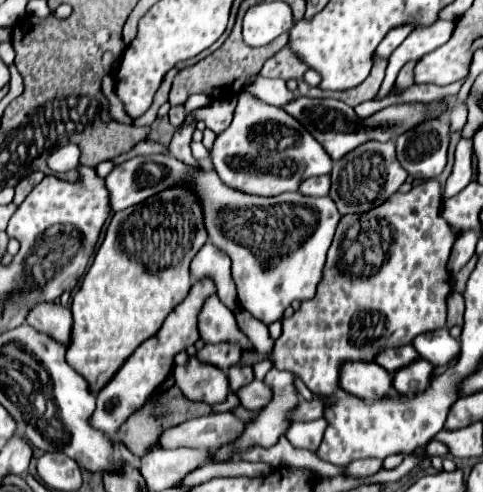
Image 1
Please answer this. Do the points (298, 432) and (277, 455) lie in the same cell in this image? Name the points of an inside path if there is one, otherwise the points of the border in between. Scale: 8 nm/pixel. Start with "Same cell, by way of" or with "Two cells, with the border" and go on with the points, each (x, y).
Two cells, with the border (286, 434), (287, 439), (289, 439), (293, 447), (310, 449), (311, 451), (316, 452)

